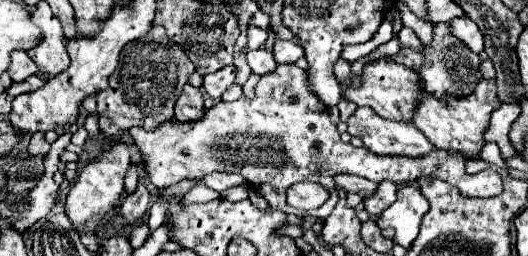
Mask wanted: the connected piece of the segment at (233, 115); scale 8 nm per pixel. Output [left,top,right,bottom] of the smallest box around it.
[129,64,503,220]

